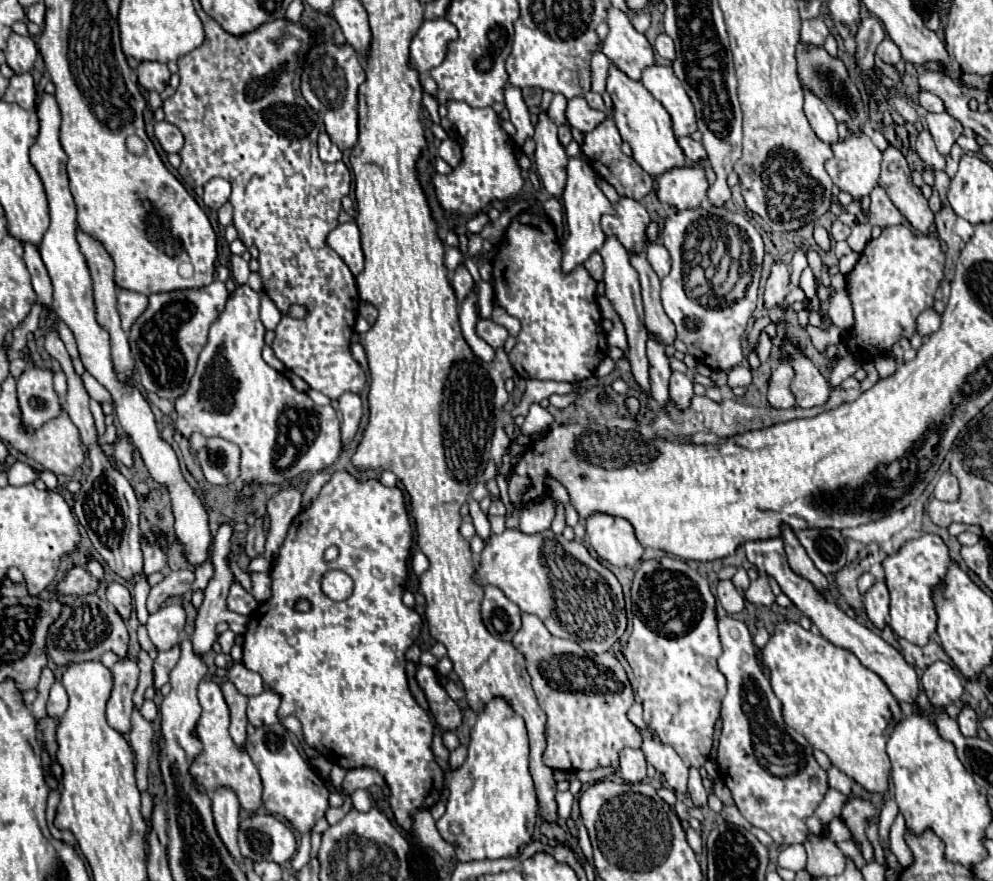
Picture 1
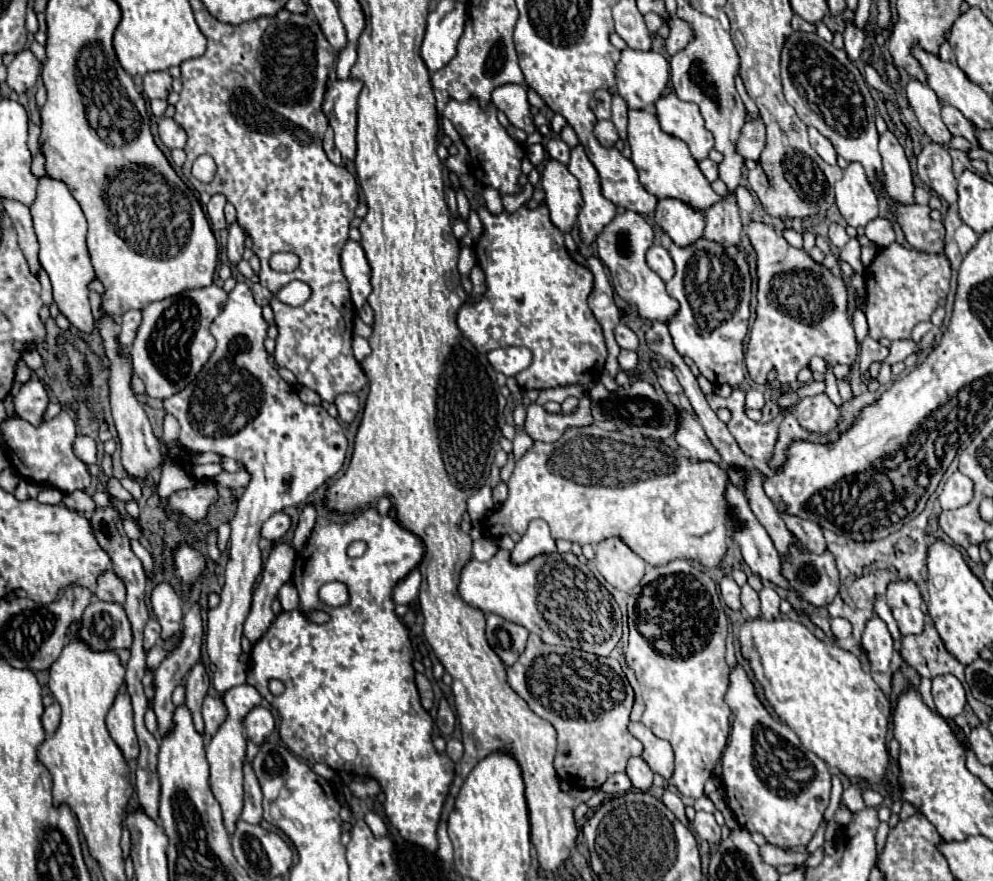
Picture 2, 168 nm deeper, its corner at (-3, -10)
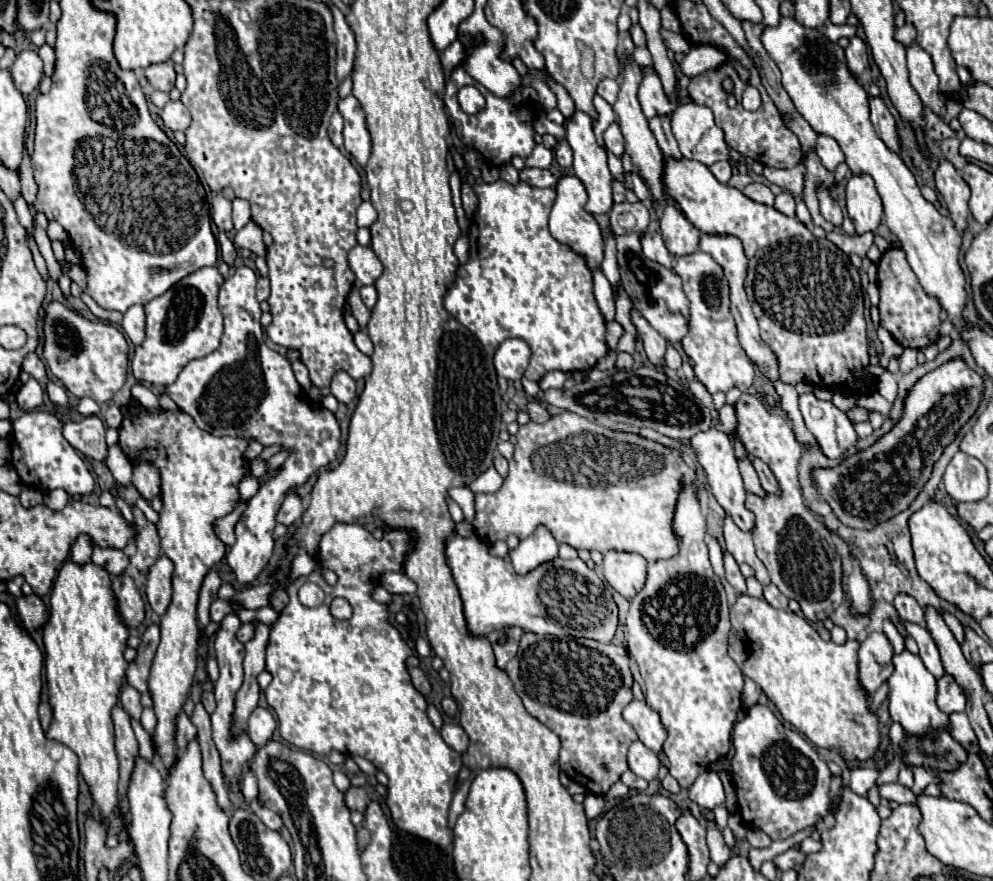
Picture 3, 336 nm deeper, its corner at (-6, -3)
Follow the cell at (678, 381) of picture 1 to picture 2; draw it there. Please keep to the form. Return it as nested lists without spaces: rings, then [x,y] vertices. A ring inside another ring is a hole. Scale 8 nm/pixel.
[[[651,360],[649,364],[651,364],[651,368],[653,368],[653,372],[655,372],[655,376],[657,376],[659,384],[661,384],[661,388],[663,388],[667,394],[681,394],[681,384],[679,384],[679,380],[675,378],[675,374],[671,372],[671,368],[661,366],[657,360]]]

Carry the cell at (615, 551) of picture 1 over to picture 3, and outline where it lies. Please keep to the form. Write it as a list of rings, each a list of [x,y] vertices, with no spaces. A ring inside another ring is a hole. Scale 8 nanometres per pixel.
[[[608,551],[604,553],[604,577],[624,597],[634,597],[646,581],[646,559],[638,553]]]

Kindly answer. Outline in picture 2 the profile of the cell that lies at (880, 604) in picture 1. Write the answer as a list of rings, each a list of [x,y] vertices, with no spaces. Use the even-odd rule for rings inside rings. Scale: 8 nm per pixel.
[[[879,616],[869,620],[861,638],[861,646],[865,650],[867,666],[871,672],[883,674],[889,670],[893,658],[893,638],[887,630],[887,624]]]

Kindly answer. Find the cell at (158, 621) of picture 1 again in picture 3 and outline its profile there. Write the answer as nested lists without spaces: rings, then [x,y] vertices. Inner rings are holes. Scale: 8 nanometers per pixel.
[[[158,557],[148,571],[146,579],[146,597],[154,613],[164,615],[172,601],[172,561],[168,557]]]

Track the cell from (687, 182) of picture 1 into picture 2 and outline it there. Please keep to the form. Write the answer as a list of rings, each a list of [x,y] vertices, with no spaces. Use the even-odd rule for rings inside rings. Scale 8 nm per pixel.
[[[659,200],[655,210],[655,222],[679,248],[687,248],[703,236],[703,216],[703,212],[693,212],[693,208],[679,200]]]

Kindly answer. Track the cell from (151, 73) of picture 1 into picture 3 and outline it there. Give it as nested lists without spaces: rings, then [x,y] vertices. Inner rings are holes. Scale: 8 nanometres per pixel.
[[[172,61],[158,63],[158,65],[150,65],[144,73],[146,73],[148,83],[150,83],[154,89],[158,89],[158,91],[170,91],[172,85],[174,85],[174,79],[176,79]]]

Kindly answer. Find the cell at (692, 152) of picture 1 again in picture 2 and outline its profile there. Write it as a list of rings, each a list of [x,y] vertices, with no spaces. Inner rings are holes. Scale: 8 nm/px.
[[[703,160],[703,162],[699,162],[699,168],[701,168],[701,172],[705,174],[705,178],[709,180],[709,182],[713,182],[713,180],[717,180],[719,178],[719,172],[717,172],[717,164],[713,162],[713,160]]]

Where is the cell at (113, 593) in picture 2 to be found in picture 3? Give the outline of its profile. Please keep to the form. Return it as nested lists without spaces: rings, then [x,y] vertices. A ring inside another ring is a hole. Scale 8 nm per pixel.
[[[94,547],[92,563],[102,567],[104,571],[108,571],[108,575],[120,575],[130,565],[130,559],[122,551],[118,551],[118,549],[100,549],[100,547]]]

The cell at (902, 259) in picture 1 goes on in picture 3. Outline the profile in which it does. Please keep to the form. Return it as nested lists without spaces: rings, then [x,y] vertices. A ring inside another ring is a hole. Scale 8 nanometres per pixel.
[[[892,247],[882,253],[882,259],[878,261],[878,289],[880,289],[878,303],[880,323],[884,329],[892,333],[892,337],[900,345],[920,349],[938,339],[940,301],[936,301],[936,297],[928,297],[928,293],[920,289],[920,281],[916,281],[916,275],[912,273],[902,249]]]

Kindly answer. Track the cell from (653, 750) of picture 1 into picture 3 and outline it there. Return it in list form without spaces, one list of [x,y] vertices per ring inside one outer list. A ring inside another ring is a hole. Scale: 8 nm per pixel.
[[[632,701],[626,709],[624,709],[624,719],[626,723],[632,725],[632,729],[636,731],[638,739],[652,749],[656,755],[662,753],[664,741],[668,737],[668,731],[664,729],[660,715],[656,711],[652,711],[646,701]]]

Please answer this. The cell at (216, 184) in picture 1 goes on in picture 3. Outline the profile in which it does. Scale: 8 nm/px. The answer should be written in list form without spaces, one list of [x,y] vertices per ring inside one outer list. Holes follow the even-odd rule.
[[[216,195],[212,201],[212,221],[220,231],[232,231],[232,205],[222,195]]]

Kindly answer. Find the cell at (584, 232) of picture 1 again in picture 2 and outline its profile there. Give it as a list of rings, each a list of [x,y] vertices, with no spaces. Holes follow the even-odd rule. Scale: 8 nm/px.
[[[581,144],[571,148],[569,172],[579,180],[583,194],[583,208],[579,212],[579,228],[585,244],[591,244],[597,234],[615,218],[615,204],[601,194],[599,174],[589,162]]]

